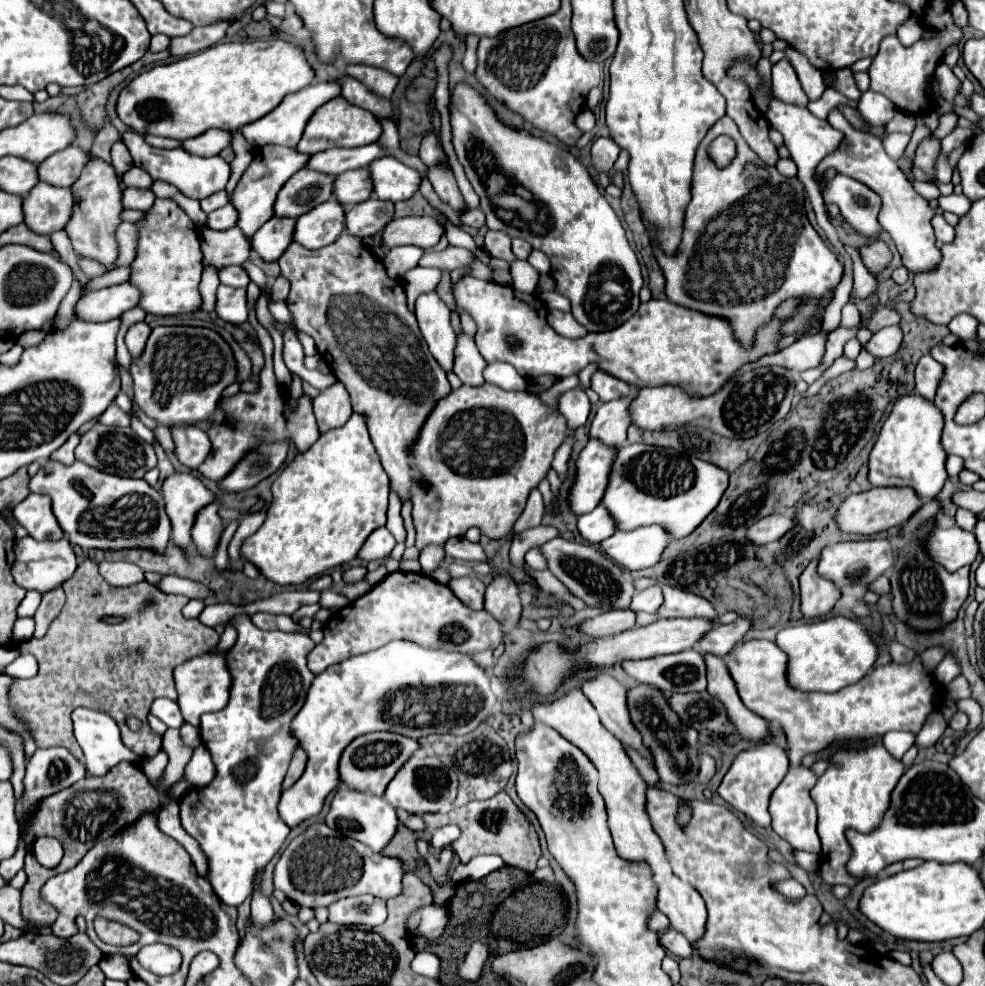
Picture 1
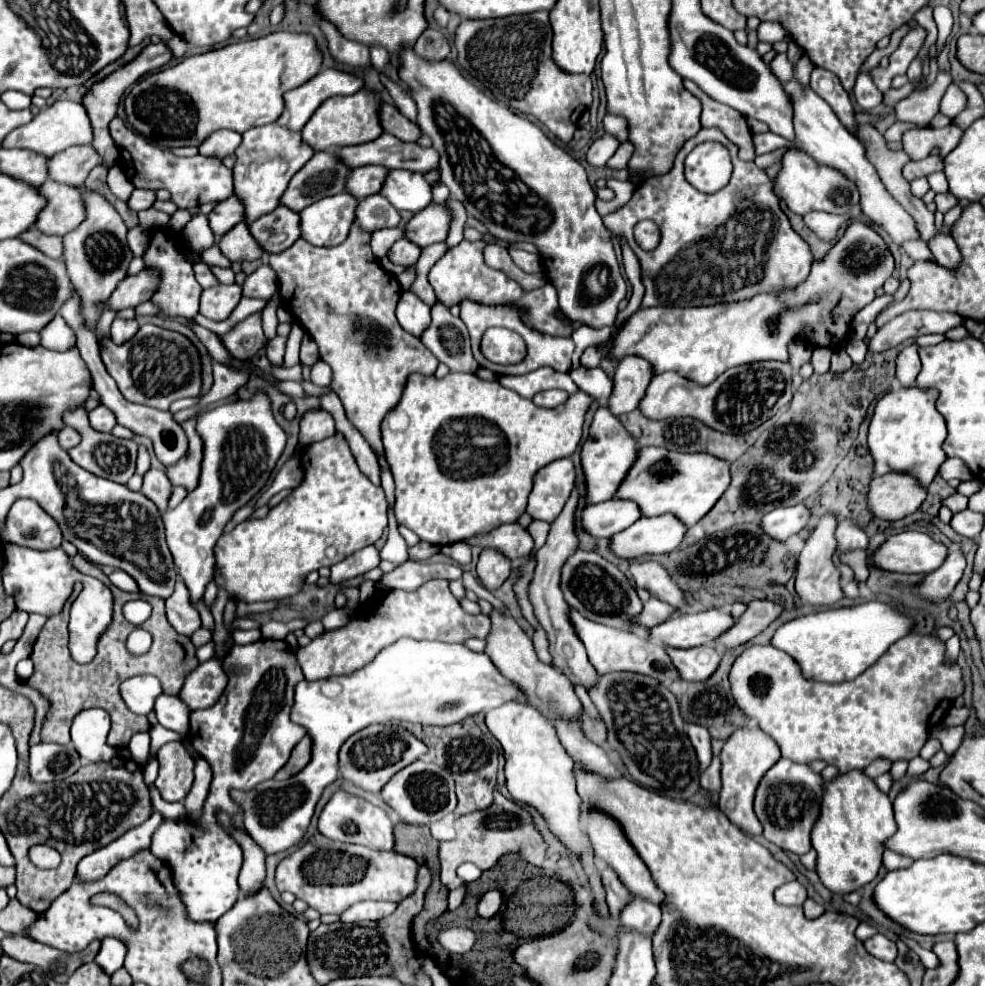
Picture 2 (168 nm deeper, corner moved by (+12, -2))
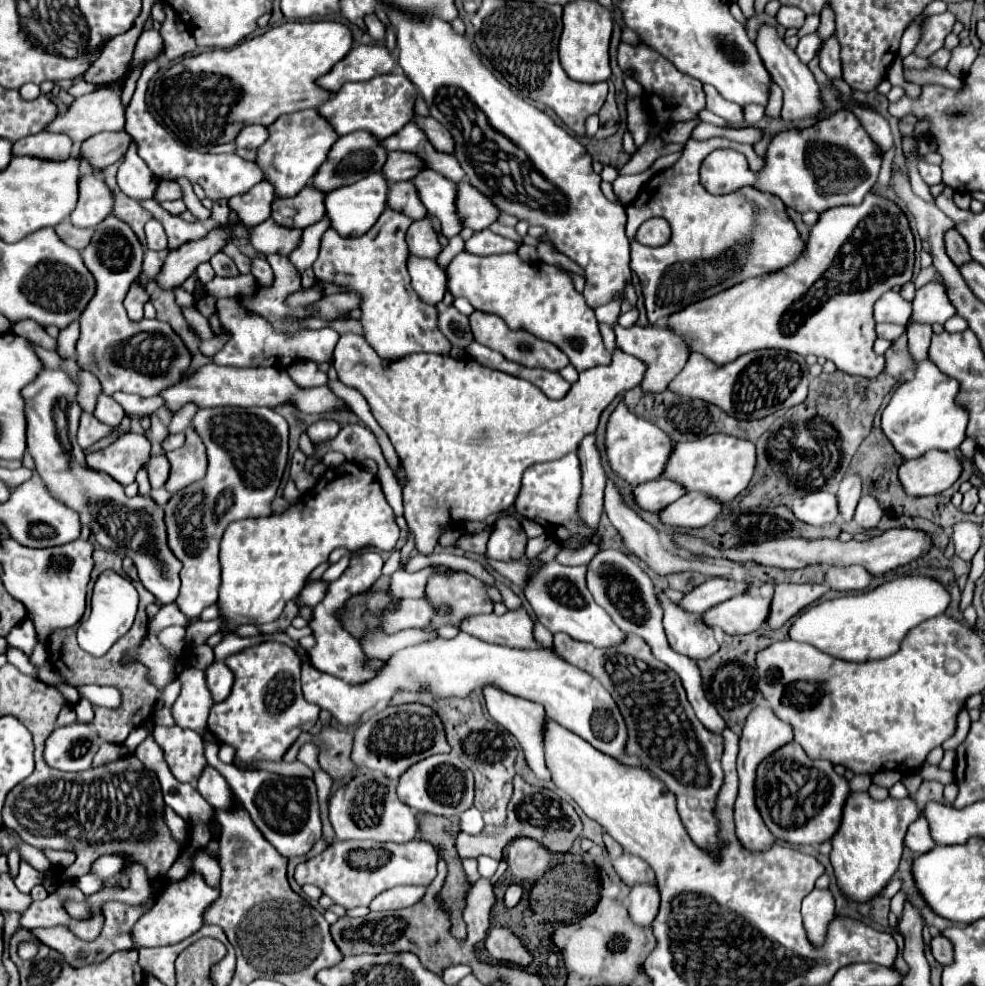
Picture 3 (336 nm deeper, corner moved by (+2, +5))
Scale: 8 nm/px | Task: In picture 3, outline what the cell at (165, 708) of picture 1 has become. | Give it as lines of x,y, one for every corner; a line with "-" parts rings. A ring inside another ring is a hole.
187,667
179,675
181,693
171,707
173,719
179,727
203,733
207,727
207,715
213,705
211,693
205,685
205,673
195,667

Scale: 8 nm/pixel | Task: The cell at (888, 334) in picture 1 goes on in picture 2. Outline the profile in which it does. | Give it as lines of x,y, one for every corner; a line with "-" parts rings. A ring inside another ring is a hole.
933,310
903,312
895,320
887,322
887,326
877,330
877,334
871,338
869,350
883,352
921,334
945,334
949,328
961,324
961,318
949,318
949,316
959,316
959,314
933,312

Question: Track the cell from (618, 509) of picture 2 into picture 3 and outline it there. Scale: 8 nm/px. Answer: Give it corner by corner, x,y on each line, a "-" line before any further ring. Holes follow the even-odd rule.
653,479
633,489
633,501
645,511
661,511
681,495
685,495
683,487
669,479

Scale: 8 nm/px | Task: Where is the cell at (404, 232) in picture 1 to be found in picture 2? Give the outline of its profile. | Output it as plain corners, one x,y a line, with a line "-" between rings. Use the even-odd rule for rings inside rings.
447,202
431,204
427,206
427,210
421,210
419,214
415,214
413,220
407,224
407,238
421,248
435,242
445,242
451,220
453,220
453,214

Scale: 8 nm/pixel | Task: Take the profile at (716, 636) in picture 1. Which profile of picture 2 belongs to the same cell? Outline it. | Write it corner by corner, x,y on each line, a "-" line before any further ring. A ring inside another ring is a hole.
751,600
747,612
737,618
735,626
731,630
727,630
727,634
723,634
723,638
719,638
719,642
725,648
735,648
739,644
745,644
751,638
755,638
757,634
761,634
773,620
777,620
783,610
785,610
783,606
779,606
771,600

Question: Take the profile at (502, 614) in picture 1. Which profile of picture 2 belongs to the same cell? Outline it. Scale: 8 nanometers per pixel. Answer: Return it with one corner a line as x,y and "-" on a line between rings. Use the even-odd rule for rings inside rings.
485,548
479,554
477,574
479,574
479,580
483,582
485,588
495,590
509,578
509,574
511,574
511,560
499,550

